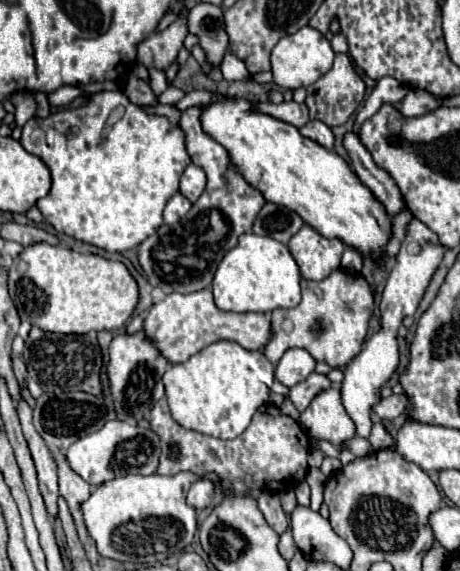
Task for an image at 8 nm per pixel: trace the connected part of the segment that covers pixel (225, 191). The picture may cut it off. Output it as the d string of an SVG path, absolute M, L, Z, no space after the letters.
M204 106L186 108L182 112L180 128L186 134L186 150L192 164L200 166L206 172L206 190L180 222L172 226L162 224L150 238L146 238L138 246L138 260L146 272L148 282L160 288L164 294L190 294L208 288L212 284L218 262L238 244L238 238L242 234L252 230L258 210L262 210L262 206L266 204L262 192L250 186L230 162L228 150L202 130L202 112Z

